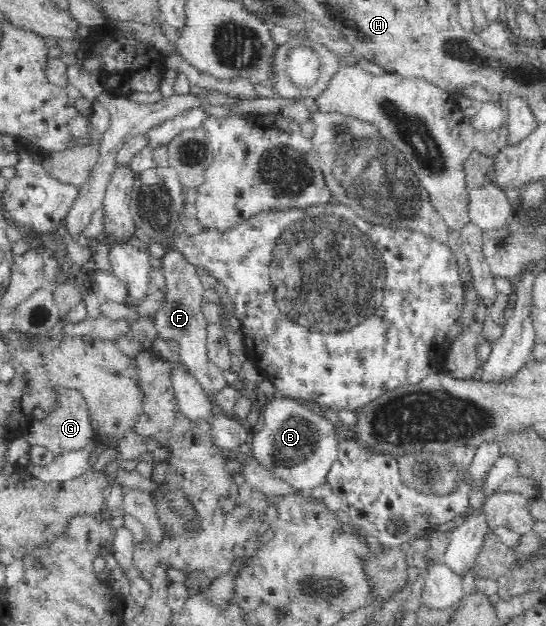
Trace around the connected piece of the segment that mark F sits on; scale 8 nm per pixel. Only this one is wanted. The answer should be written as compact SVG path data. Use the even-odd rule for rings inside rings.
M168 253L163 257L160 272L166 286L165 298L157 314L154 315L154 322L159 337L177 339L181 343L181 353L179 353L177 361L183 361L187 364L190 376L195 376L204 392L212 398L223 391L226 380L223 377L223 371L211 363L206 356L207 340L205 337L207 337L208 324L200 309L205 300L203 296L205 289L201 285L196 270L197 267L184 263L183 256L179 253Z

